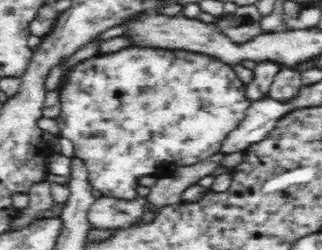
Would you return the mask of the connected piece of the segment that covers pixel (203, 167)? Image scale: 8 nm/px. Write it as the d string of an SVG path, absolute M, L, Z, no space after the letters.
M225 151L217 152L202 162L178 167L172 174L158 177L157 183L150 188L151 192L146 201L155 202L157 209L169 204L182 203L182 197L187 189L199 185L205 177L213 175L219 167L223 167L229 154Z

